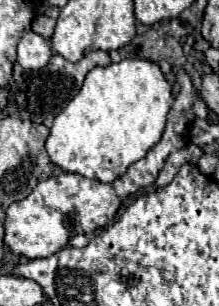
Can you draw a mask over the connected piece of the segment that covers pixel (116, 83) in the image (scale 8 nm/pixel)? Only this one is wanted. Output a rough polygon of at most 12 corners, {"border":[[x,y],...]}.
{"border":[[161,69],[87,73],[45,141],[67,173],[111,183],[159,143]]}

